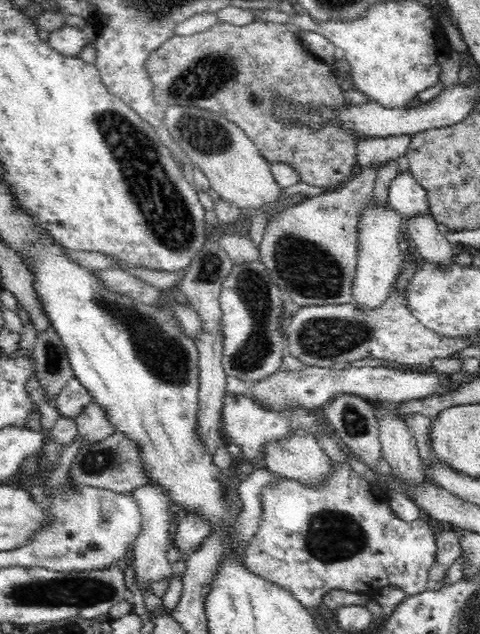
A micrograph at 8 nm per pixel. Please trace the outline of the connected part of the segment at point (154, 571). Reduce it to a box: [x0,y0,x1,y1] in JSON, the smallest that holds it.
[132,483,173,590]

